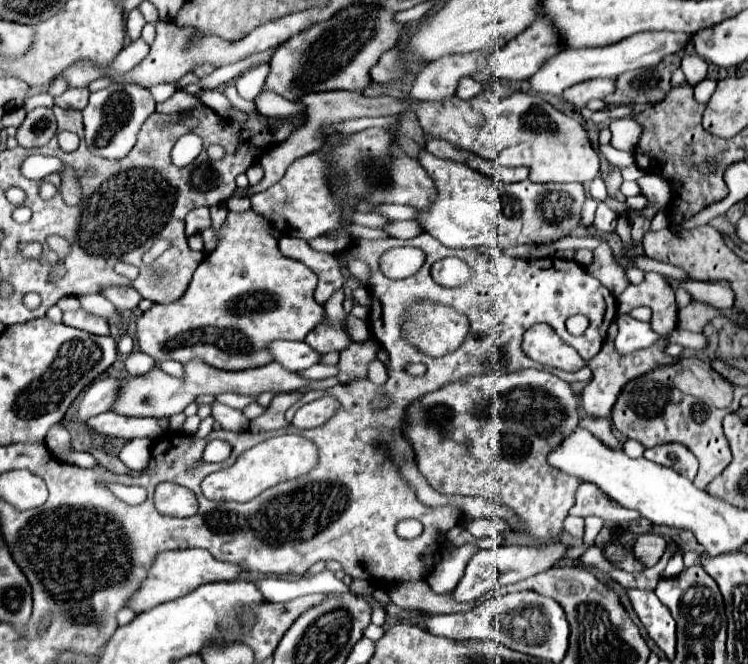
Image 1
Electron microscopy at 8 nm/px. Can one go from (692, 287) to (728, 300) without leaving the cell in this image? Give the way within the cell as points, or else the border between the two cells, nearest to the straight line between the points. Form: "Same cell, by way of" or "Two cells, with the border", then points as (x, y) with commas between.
Same cell, by way of (710, 295)

